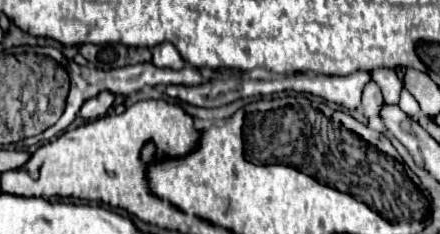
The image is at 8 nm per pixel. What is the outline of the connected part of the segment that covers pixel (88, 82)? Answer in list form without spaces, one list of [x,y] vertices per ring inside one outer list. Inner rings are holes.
[[[46,48],[46,54],[50,54],[52,58],[58,58],[58,62],[62,62],[62,66],[66,66],[68,74],[70,74],[70,98],[66,100],[66,110],[62,114],[62,118],[50,126],[50,130],[44,130],[44,132],[25,139],[25,144],[31,146],[37,143],[40,143],[40,140],[50,140],[54,138],[56,134],[64,132],[78,116],[84,100],[90,100],[94,98],[98,92],[102,90],[110,90],[112,94],[130,94],[130,92],[136,92],[140,90],[144,84],[148,86],[156,86],[156,84],[184,84],[184,86],[194,86],[198,82],[206,82],[206,78],[202,78],[198,74],[196,68],[182,68],[182,70],[170,70],[170,68],[156,68],[152,62],[144,62],[144,64],[134,64],[134,66],[124,66],[124,68],[114,68],[114,70],[96,70],[96,68],[88,68],[88,66],[78,66],[76,62],[64,58],[64,54],[60,50],[54,50],[54,48]]]

